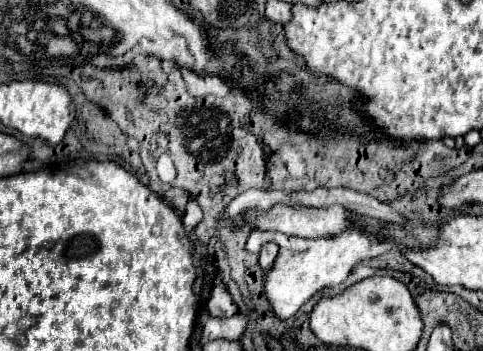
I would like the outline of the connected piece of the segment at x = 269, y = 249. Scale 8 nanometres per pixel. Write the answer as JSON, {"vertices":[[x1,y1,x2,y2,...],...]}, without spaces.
{"vertices":[[274,242,264,244,264,246,262,246,262,250,260,250,260,266,262,266,264,270,272,268,272,264,274,264,276,256,278,256,278,244,274,244]]}

